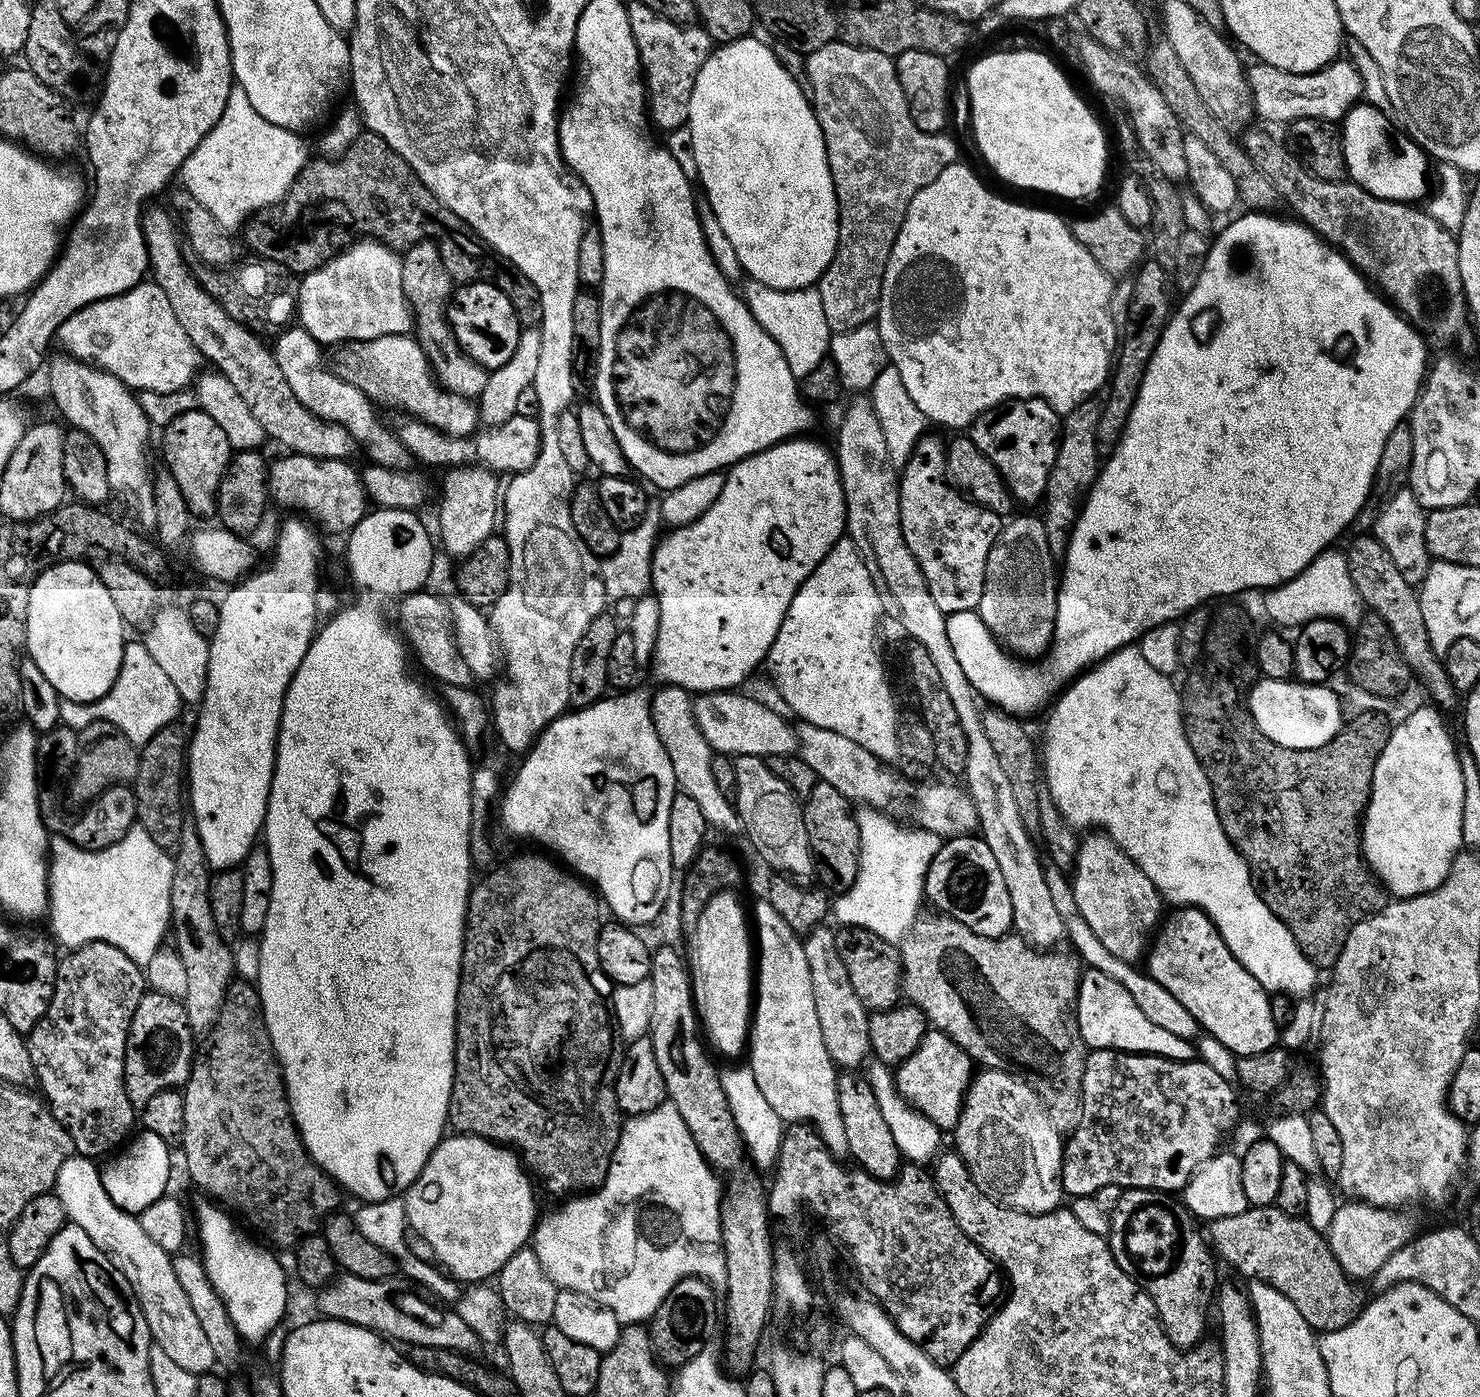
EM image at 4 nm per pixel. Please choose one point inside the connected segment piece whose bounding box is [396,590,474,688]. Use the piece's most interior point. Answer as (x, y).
(424, 621)

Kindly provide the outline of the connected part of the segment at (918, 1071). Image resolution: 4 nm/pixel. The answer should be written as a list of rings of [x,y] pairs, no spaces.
[[[930,1030],[922,1038],[918,1050],[910,1054],[895,1069],[894,1079],[900,1097],[932,1120],[941,1130],[955,1129],[960,1111],[964,1105],[964,1095],[968,1092],[968,1085],[972,1083],[974,1075],[974,1061],[944,1032]]]

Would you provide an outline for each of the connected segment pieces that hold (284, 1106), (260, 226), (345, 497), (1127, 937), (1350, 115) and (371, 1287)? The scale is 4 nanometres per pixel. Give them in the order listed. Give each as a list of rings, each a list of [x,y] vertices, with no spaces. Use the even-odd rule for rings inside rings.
[[[244,978],[233,979],[226,989],[226,998],[222,1002],[222,1010],[214,1022],[214,1026],[206,1033],[208,1045],[204,1048],[204,1057],[193,1059],[192,1073],[188,1081],[182,1086],[184,1101],[186,1102],[186,1130],[184,1131],[184,1164],[188,1167],[188,1176],[205,1192],[205,1197],[211,1198],[215,1203],[231,1210],[233,1213],[241,1212],[258,1231],[265,1241],[273,1245],[281,1244],[282,1247],[291,1249],[307,1236],[317,1235],[324,1227],[324,1220],[341,1207],[340,1196],[342,1189],[332,1177],[326,1175],[306,1150],[300,1131],[296,1128],[296,1120],[292,1116],[292,1107],[288,1101],[288,1090],[284,1086],[284,1071],[280,1069],[280,1059],[276,1057],[274,1046],[270,1042],[270,1034],[266,1030],[266,1018],[260,1001],[260,990],[255,983]]]
[[[367,130],[361,131],[359,138],[346,151],[339,153],[335,158],[320,159],[324,160],[309,159],[305,163],[302,171],[294,178],[290,190],[271,213],[273,216],[269,220],[252,218],[247,221],[248,244],[257,252],[257,257],[281,263],[295,274],[303,274],[322,267],[355,236],[371,237],[393,250],[409,248],[422,239],[433,240],[453,281],[480,282],[490,278],[491,283],[496,284],[498,290],[506,294],[506,298],[510,298],[521,325],[539,325],[542,318],[542,298],[538,298],[538,286],[534,286],[534,282],[530,282],[526,274],[512,267],[507,260],[492,258],[492,261],[488,261],[490,252],[479,234],[465,220],[458,218],[458,214],[454,214],[423,184],[414,169],[381,136]]]
[[[280,454],[268,466],[268,494],[284,508],[297,508],[321,533],[347,534],[369,511],[370,501],[358,468],[348,460]]]
[[[1088,834],[1079,841],[1072,877],[1072,900],[1092,936],[1112,956],[1136,960],[1145,955],[1150,937],[1162,920],[1162,897],[1154,882],[1142,874],[1123,850],[1104,834]]]
[[[1357,102],[1344,115],[1342,139],[1344,161],[1348,167],[1347,179],[1378,199],[1405,202],[1423,201],[1430,192],[1429,157],[1419,144],[1412,141],[1412,137],[1407,132],[1403,130],[1395,132],[1388,119],[1385,113],[1367,102]]]
[[[349,1272],[337,1274],[326,1287],[315,1293],[316,1308],[320,1311],[317,1313],[329,1320],[341,1320],[354,1326],[362,1326],[404,1346],[436,1347],[469,1358],[477,1355],[475,1352],[482,1348],[481,1340],[474,1330],[470,1330],[462,1322],[455,1310],[439,1312],[432,1304],[426,1305],[423,1312],[418,1308],[404,1308],[403,1302],[396,1300],[394,1285],[395,1283],[387,1280],[358,1278]]]

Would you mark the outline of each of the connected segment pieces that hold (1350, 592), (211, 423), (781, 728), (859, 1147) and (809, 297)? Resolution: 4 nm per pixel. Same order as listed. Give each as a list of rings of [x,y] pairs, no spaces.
[[[1336,551],[1321,552],[1293,580],[1277,584],[1263,593],[1264,612],[1274,623],[1303,626],[1312,620],[1339,620],[1352,626],[1352,623],[1355,625],[1361,619],[1362,601],[1350,578],[1348,557],[1343,551]]]
[[[192,406],[169,422],[162,436],[162,454],[164,466],[186,498],[189,513],[193,517],[211,517],[215,513],[217,488],[234,454],[222,426],[210,414]]]
[[[738,690],[699,693],[693,699],[695,721],[709,746],[719,755],[783,756],[797,749],[795,729],[776,711]]]
[[[852,1070],[841,1071],[836,1078],[836,1089],[842,1127],[846,1130],[848,1156],[856,1159],[853,1161],[859,1167],[879,1180],[892,1180],[900,1173],[902,1157],[898,1142],[894,1142],[894,1134],[890,1134],[886,1118],[882,1118],[882,1110],[878,1110],[878,1098],[874,1098],[874,1090],[867,1075],[857,1074]]]
[[[749,279],[747,283],[748,285],[742,288],[744,303],[752,311],[754,318],[762,326],[762,330],[766,330],[766,334],[770,334],[770,338],[774,338],[774,342],[778,342],[778,350],[782,350],[782,358],[786,358],[786,366],[790,366],[790,374],[794,374],[798,378],[810,374],[810,370],[814,370],[814,366],[818,366],[818,362],[822,362],[829,355],[830,333],[826,322],[826,310],[822,310],[819,287],[774,290],[754,279]]]

